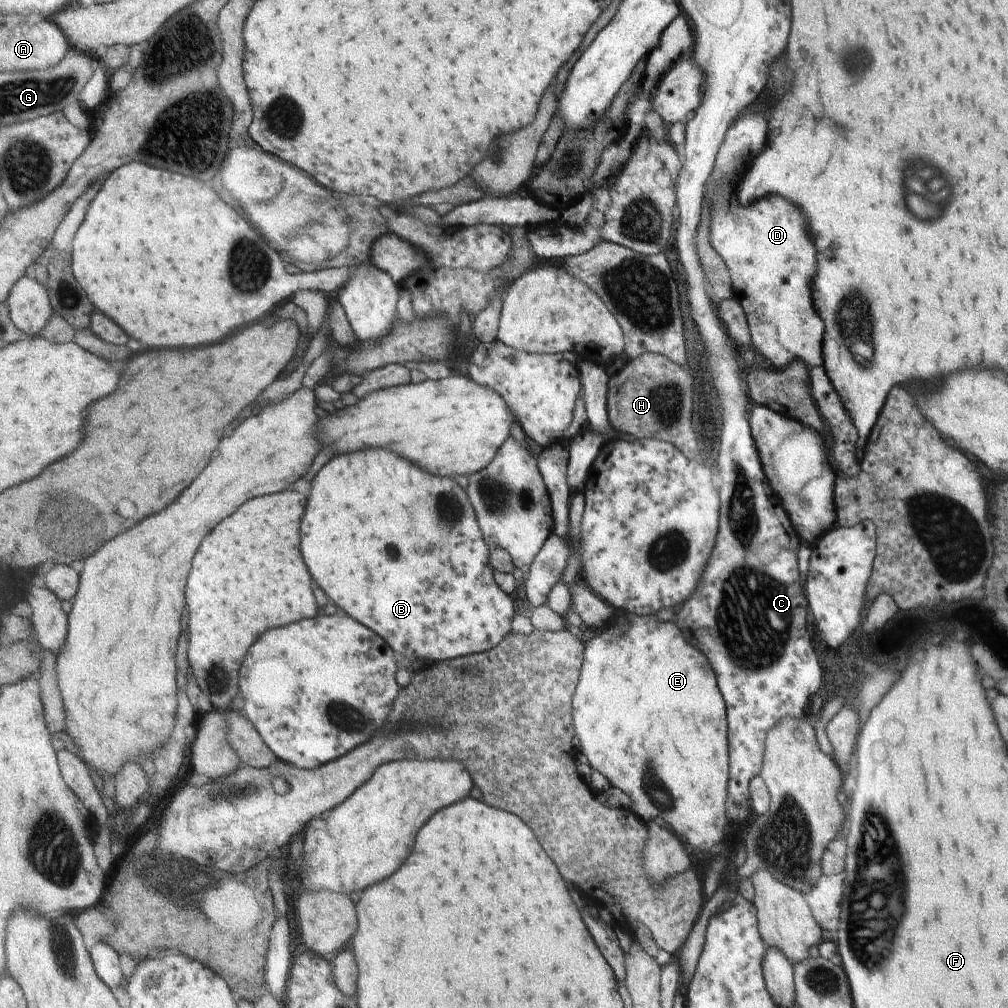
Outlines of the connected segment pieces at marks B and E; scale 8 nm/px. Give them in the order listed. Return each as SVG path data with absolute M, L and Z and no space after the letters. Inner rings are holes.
M374 448L346 455L333 456L311 481L311 494L301 527L301 542L305 562L309 562L309 570L313 570L315 585L318 585L329 596L329 601L341 608L350 617L357 618L357 622L361 620L360 623L363 626L369 627L377 634L380 634L381 638L384 638L385 642L388 642L394 651L405 654L416 665L421 664L427 659L440 663L467 655L474 655L475 653L487 652L489 649L499 645L511 632L511 624L513 624L517 608L515 608L515 602L511 600L509 593L501 588L494 577L495 571L491 558L492 549L484 538L484 532L481 530L480 522L469 498L468 491L463 490L453 477L429 474L429 472L423 470L419 465L412 463L393 451ZM427 498L431 502L435 500L435 504L441 500L441 508L437 508L435 504L431 508L435 510L435 514L443 516L443 524L447 524L447 526L443 526L445 528L445 542L449 542L449 544L445 544L445 548L437 546L437 544L431 544L429 540L425 540L423 536L419 536L419 532L413 528L411 510L413 510L413 506L417 502L427 500Z
M620 611L611 624L607 624L601 634L586 642L584 668L581 671L580 684L577 685L573 699L573 718L575 718L576 737L581 742L581 752L587 756L591 768L601 773L612 786L623 791L632 801L629 808L645 824L659 817L664 820L672 830L687 841L691 849L697 853L713 849L713 844L723 840L725 832L725 794L728 793L727 782L727 746L725 746L725 713L723 700L716 685L715 672L707 664L704 655L691 643L687 633L677 626L675 621L662 622L654 615L638 615L632 612Z

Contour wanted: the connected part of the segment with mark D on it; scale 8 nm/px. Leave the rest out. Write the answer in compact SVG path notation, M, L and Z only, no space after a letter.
M759 107L758 109L750 108L746 114L739 116L729 125L724 134L724 142L717 151L704 192L703 203L707 204L709 210L708 238L713 250L728 270L732 296L741 305L750 334L750 343L757 358L769 360L775 369L783 369L794 361L805 364L807 368L821 367L821 343L825 334L825 324L817 316L810 297L811 278L817 254L806 233L806 220L796 206L777 195L768 195L746 207L739 206L736 199L734 188L741 178L735 180L735 176L744 176L752 160L765 148L765 137L768 136L766 111Z

